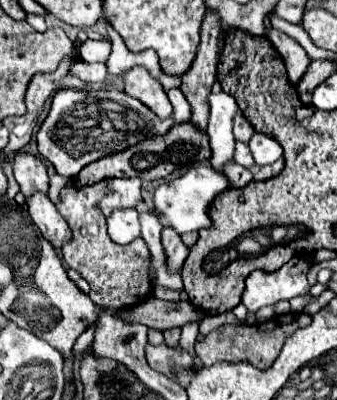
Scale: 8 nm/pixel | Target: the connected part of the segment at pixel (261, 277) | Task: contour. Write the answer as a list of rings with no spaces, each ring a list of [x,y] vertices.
[[[291,258],[275,272],[255,270],[247,276],[243,304],[249,312],[257,312],[263,306],[277,304],[279,300],[291,300],[309,292],[307,282],[309,262],[305,258]]]

